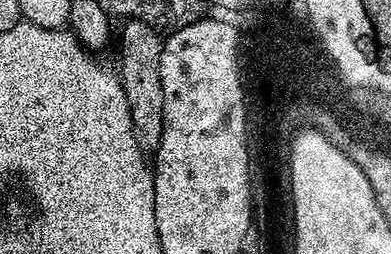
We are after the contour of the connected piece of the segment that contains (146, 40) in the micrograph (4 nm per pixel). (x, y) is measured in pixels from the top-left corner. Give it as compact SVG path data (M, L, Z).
M128 19L125 27L118 31L118 43L120 39L120 67L118 74L120 84L124 87L126 101L130 105L130 121L134 133L140 138L140 146L145 152L154 153L162 141L162 121L164 120L164 106L162 105L162 73L160 62L162 61L162 49L164 39L156 28L146 25L141 19Z

